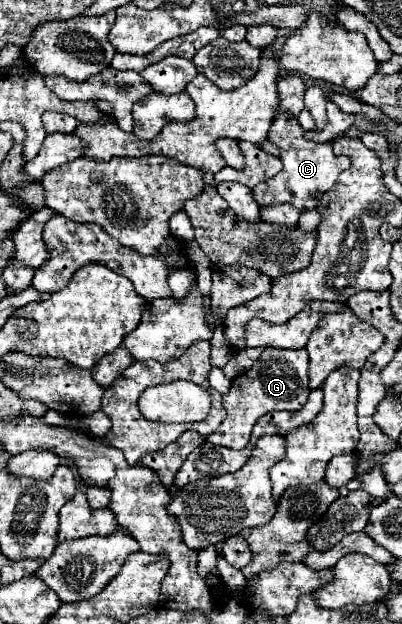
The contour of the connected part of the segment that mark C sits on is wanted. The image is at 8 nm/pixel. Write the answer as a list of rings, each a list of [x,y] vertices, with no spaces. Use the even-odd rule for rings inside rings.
[[[277,115],[267,139],[275,143],[281,149],[281,163],[283,169],[271,177],[269,181],[263,181],[253,189],[253,195],[259,205],[269,205],[269,203],[293,203],[299,211],[309,211],[315,209],[317,203],[321,201],[323,193],[333,187],[337,181],[337,175],[345,169],[349,169],[351,161],[345,155],[335,155],[333,153],[333,143],[315,143],[305,139],[297,119],[287,117],[287,115]],[[317,199],[317,203],[315,203]]]

